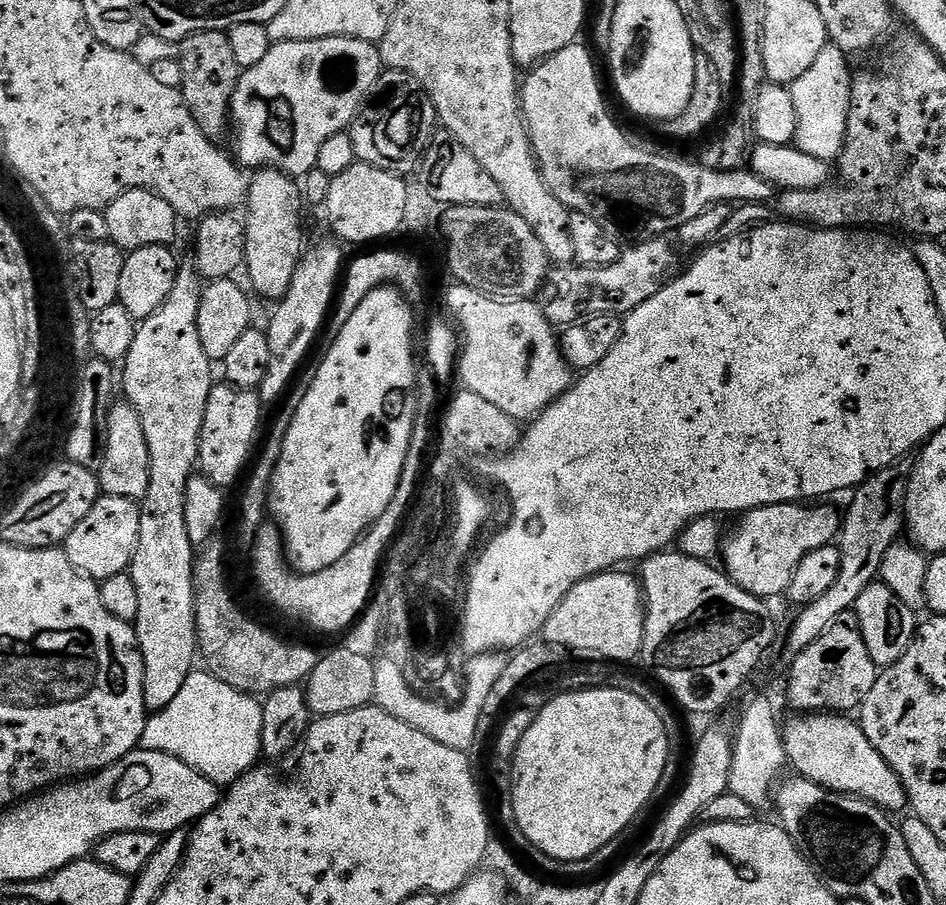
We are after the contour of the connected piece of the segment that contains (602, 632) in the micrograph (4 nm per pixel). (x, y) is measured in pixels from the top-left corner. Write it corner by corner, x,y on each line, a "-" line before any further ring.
609,570
578,582
564,595
554,614
550,614
542,636
547,643
561,644
572,654
589,652
604,660
632,660
635,656
637,659
644,647
644,594
639,579
627,576
624,570

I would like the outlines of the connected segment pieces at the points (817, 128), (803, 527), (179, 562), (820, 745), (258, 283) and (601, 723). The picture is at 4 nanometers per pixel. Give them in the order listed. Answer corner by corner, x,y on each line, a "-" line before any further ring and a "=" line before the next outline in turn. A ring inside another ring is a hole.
829,42
818,54
818,58
802,78
790,85
794,98
796,115
795,147
802,149
813,158
829,162
839,161
840,152
844,149
846,122
850,114
850,94
852,93
853,69
848,69
849,53
=
804,502
794,504
771,504
761,508
751,508
749,512
743,513
740,520
732,528
732,533
727,533
726,539
722,544
722,557
724,556
723,571
742,590
754,594
758,599
768,602
771,596
783,597
788,591
794,570
798,562
806,554
818,550
822,546
833,543
839,537
842,516
839,511
835,512
832,508
816,508
820,506
809,506
=
181,267
166,302
162,302
162,306
137,327
134,346
130,346
122,361
124,392
128,395
125,397
142,418
142,430
146,430
146,446
150,450
150,486
140,504
138,546
130,571
134,587
138,590
138,618
134,621
134,627
144,663
144,701
152,714
161,712
170,706
170,702
174,702
178,690
182,690
186,678
194,671
192,663
198,660
194,545
186,534
184,507
186,486
200,458
200,431
206,414
206,402
214,387
214,364
208,359
206,350
202,350
202,338
198,338
201,291
202,277
199,271
195,267
=
796,714
793,717
788,725
783,725
782,731
787,763
792,768
796,767
795,771
799,775
829,788
831,792
847,792
859,796
861,800
869,800
877,808
883,808
892,814
908,804
908,796
904,793
898,774
885,762
882,754
878,754
855,719
844,714
=
262,168
251,177
246,201
248,216
243,217
246,234
243,267
246,272
248,268
251,291
256,291
271,302
284,299
294,278
294,270
300,265
300,258
306,251
304,228
300,225
300,204
301,185
279,168
=
623,686
617,688
581,687
579,692
560,692
541,710
532,716
532,725
526,730
522,742
518,742
516,757
512,759
512,801
514,802
514,818
526,834
526,838
542,854
555,860
566,862
587,862
595,852
600,852
611,840
616,840
632,824
632,819
647,806
656,792
656,787
664,780
664,771
668,768
668,747
670,741
666,734
666,726
662,726
662,718
650,710
648,701
638,698

